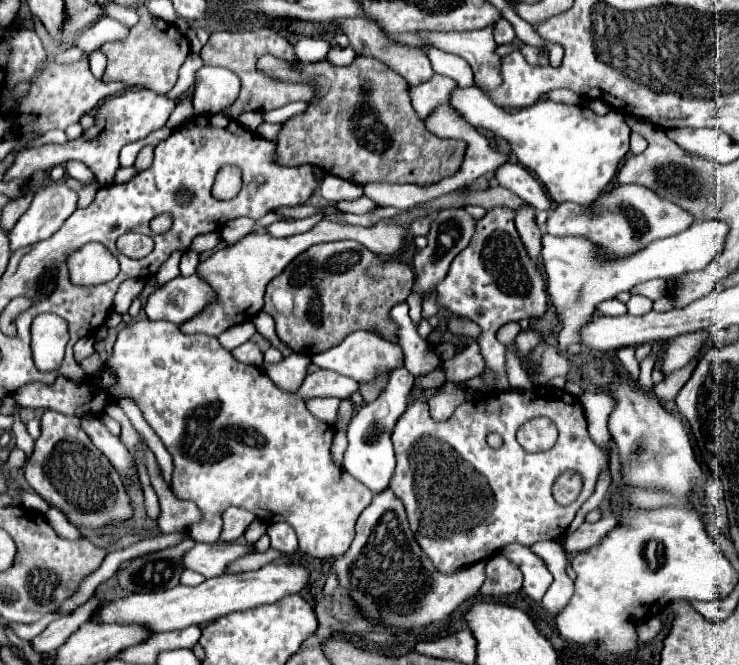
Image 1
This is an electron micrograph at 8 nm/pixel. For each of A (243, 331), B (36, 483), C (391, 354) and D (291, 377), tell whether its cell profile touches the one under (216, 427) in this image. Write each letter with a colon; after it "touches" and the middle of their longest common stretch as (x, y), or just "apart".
A: touches (223, 345)
B: touches (61, 413)
C: touches (340, 374)
D: touches (282, 388)

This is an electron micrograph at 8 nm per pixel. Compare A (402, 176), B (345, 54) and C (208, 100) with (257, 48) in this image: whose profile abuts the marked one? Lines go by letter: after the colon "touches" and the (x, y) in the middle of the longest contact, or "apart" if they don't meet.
A: touches (285, 79)
B: apart
C: touches (236, 75)

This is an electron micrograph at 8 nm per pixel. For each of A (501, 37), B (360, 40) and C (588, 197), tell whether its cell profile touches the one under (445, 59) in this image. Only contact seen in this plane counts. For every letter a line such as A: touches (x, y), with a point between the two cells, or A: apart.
A: apart
B: touches (429, 60)
C: touches (466, 86)

